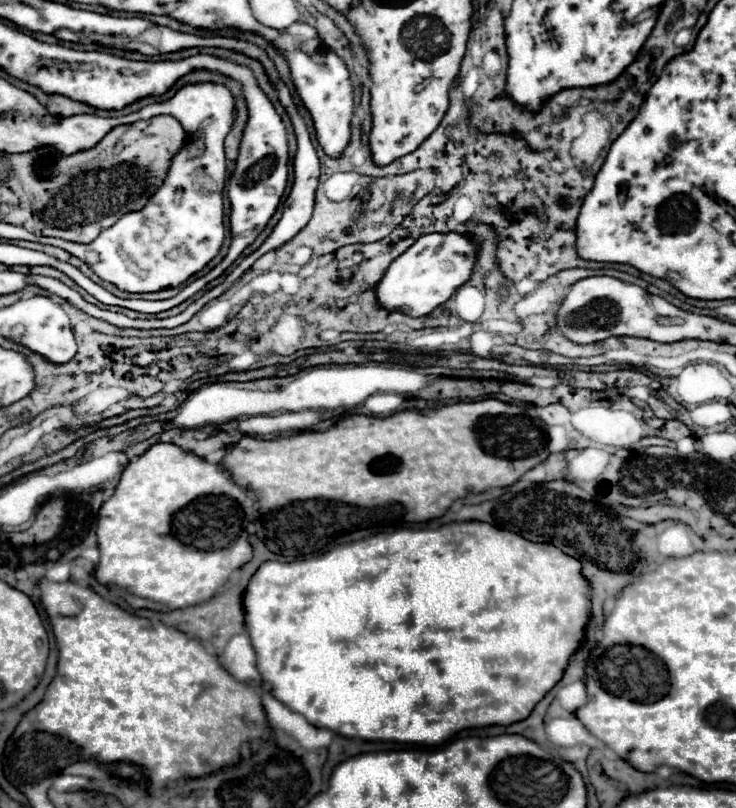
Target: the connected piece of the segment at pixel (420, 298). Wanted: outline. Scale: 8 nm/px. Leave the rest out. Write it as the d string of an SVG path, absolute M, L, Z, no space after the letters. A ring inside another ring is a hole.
M424 234L404 254L392 260L380 284L376 284L376 300L384 310L398 310L412 318L428 316L436 306L444 304L452 292L462 286L472 272L478 246L462 234Z

